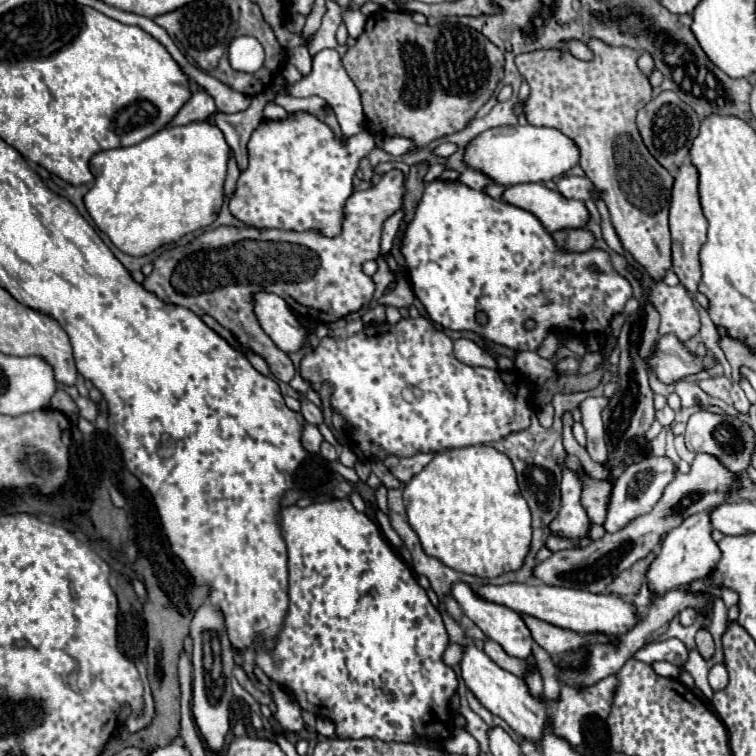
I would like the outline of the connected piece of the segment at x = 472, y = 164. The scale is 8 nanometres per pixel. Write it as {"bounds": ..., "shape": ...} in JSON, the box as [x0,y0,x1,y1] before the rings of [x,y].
{"bounds":[463,126,579,186],"shape":[[[497,126],[475,136],[463,152],[467,168],[485,174],[493,184],[513,186],[523,182],[547,182],[563,176],[579,162],[579,150],[573,140],[555,128],[537,126]]]}

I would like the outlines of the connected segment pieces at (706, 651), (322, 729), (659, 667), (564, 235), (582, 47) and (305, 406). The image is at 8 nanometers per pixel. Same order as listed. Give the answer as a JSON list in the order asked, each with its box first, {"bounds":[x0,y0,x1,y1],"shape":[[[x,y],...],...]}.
[{"bounds":[695,630,715,660],"shape":[[[699,630],[697,636],[695,636],[695,640],[697,640],[697,650],[699,650],[699,654],[701,654],[705,660],[711,660],[711,658],[713,658],[713,652],[715,652],[711,634],[709,634],[707,630]]]},{"bounds":[316,718,337,739],"shape":[[[318,718],[316,722],[316,732],[329,738],[337,739],[335,732],[335,725],[333,722],[327,718]]]},{"bounds":[651,661,679,678],"shape":[[[657,661],[651,666],[653,670],[660,676],[666,678],[669,678],[669,676],[673,676],[673,678],[679,678],[679,670],[675,670],[675,666],[671,666],[669,662]]]},{"bounds":[553,228,595,252],"shape":[[[565,228],[553,232],[553,238],[557,240],[557,246],[569,250],[569,252],[585,252],[595,246],[595,236],[587,228]]]},{"bounds":[569,42,593,60],"shape":[[[571,42],[569,44],[569,50],[571,50],[571,54],[575,56],[575,58],[579,58],[579,60],[593,60],[593,52],[589,50],[589,46],[587,44],[583,44],[583,42]]]},{"bounds":[299,394,323,424],"shape":[[[301,394],[299,396],[299,402],[301,402],[301,414],[303,414],[303,418],[309,422],[309,424],[321,424],[323,422],[323,414],[321,414],[321,410],[305,396],[305,394]]]}]

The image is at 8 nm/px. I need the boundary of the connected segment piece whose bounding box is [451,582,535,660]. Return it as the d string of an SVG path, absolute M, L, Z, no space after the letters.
M455 582L455 584L451 586L451 596L459 602L463 614L465 614L471 622L475 622L475 624L483 630L483 634L485 634L487 638L491 638L491 640L495 640L497 644L501 644L501 648L503 648L509 656L519 658L519 660L529 658L531 648L533 648L535 642L533 642L531 632L527 630L525 622L521 620L521 616L519 616L515 610L505 608L505 606L501 606L501 604L493 604L493 602L489 602L489 600L477 596L475 590L473 590L467 582Z

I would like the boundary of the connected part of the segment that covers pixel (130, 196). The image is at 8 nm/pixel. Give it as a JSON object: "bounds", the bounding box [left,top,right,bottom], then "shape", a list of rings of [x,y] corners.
{"bounds":[85,120,231,256],"shape":[[[197,120],[185,126],[165,126],[157,134],[127,148],[113,148],[91,158],[91,172],[95,176],[93,188],[85,196],[85,208],[101,232],[125,254],[143,256],[163,244],[177,242],[197,228],[209,226],[223,206],[223,182],[227,176],[227,162],[231,148],[223,132],[207,122]]]}

